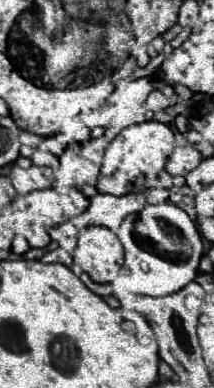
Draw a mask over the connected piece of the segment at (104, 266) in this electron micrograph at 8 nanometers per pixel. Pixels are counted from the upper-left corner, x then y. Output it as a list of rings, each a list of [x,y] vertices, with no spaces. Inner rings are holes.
[[[87,226],[79,232],[75,262],[95,282],[109,284],[123,266],[123,246],[115,232],[105,226]]]

